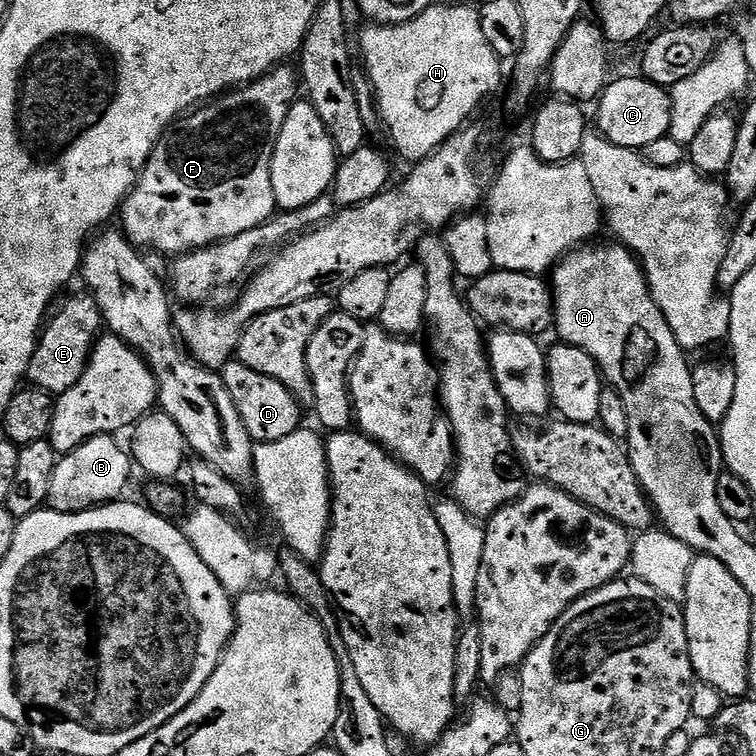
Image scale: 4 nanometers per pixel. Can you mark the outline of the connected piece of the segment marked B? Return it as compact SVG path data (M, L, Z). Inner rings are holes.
M95 436L72 452L65 452L57 459L54 478L50 478L50 494L47 507L54 512L85 512L87 508L98 508L101 504L110 504L121 499L124 487L128 484L128 475L134 472L134 464L129 453L115 444L112 436Z

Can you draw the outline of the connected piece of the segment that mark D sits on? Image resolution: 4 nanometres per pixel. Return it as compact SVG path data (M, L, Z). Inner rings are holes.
M235 358L224 365L222 375L226 390L230 390L230 398L234 400L234 406L238 408L238 414L253 441L281 440L294 434L296 429L301 427L301 401L297 400L290 390L286 390L282 382L266 378L266 374L258 374L258 370L250 370L250 366Z

